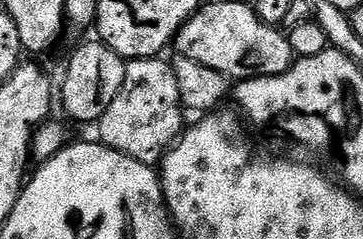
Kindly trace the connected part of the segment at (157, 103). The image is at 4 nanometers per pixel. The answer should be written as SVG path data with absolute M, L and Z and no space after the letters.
M163 57L130 60L125 69L121 93L117 93L117 101L109 105L97 124L98 138L106 147L152 165L162 164L185 130L185 108L175 68L165 60Z

